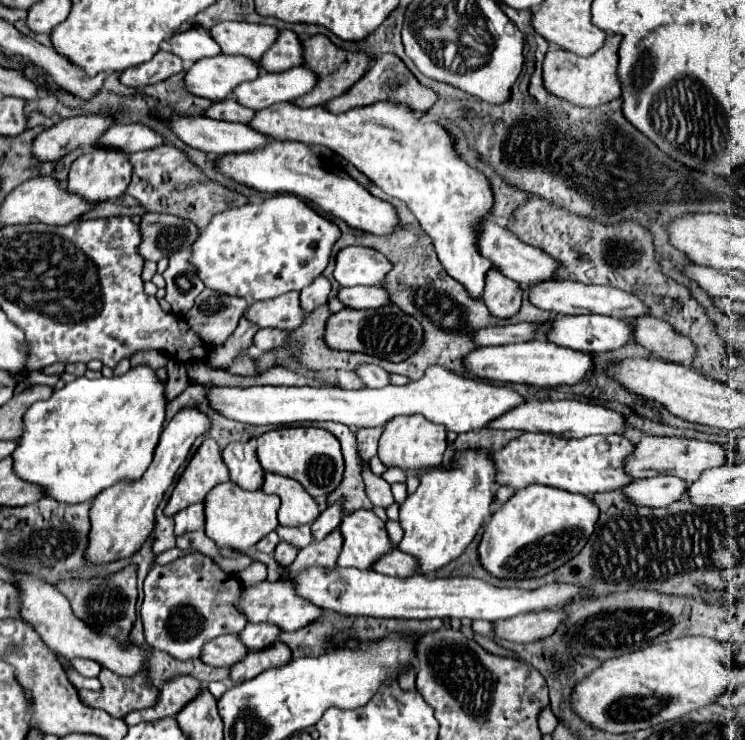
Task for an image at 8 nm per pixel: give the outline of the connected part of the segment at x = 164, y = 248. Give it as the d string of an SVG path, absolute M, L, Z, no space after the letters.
M142 215L140 221L142 241L138 253L146 261L158 263L162 257L170 257L176 251L190 249L190 243L196 241L198 227L190 221L176 219L174 215Z

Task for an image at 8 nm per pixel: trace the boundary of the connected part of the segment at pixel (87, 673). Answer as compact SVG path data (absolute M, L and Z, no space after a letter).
M72 659L70 663L72 663L72 667L74 667L82 677L98 677L98 673L100 673L100 669L102 669L98 663L88 661L88 659Z

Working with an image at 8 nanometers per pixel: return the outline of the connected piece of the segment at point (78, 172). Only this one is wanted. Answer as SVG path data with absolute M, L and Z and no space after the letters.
M86 147L84 155L78 157L68 173L66 191L72 195L80 195L86 203L104 203L114 201L124 195L128 183L130 183L130 163L128 155L120 155L120 151L100 151L96 147Z

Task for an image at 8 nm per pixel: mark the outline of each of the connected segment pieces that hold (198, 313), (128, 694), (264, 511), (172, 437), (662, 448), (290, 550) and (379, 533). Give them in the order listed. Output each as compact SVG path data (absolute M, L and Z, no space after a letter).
M204 289L194 307L186 313L190 329L208 345L222 345L238 327L248 303L240 297L230 297L212 289Z
M102 669L100 677L98 677L100 683L102 683L102 689L98 693L80 693L80 699L88 707L104 709L108 715L124 719L130 711L152 707L156 703L156 699L158 699L158 691L154 687L148 687L146 675L148 675L148 671L142 671L140 675L134 675L134 677L118 677L116 673L112 673L108 669Z
M226 481L216 485L206 495L206 535L218 545L228 547L236 551L248 551L252 545L256 545L264 535L274 531L278 525L276 513L280 507L278 495L268 495L264 491L244 491L234 481Z
M182 409L174 415L174 419L164 427L160 441L156 445L152 463L144 471L144 475L132 483L132 487L112 487L112 491L104 491L104 495L96 495L90 507L90 533L88 547L84 549L84 559L88 565L106 565L118 559L130 559L140 547L152 537L156 527L156 507L162 501L164 491L172 485L178 467L188 457L188 451L194 439L206 433L210 421L198 409Z
M642 437L634 445L634 451L626 457L624 473L632 479L655 477L659 473L672 473L680 477L682 481L692 483L702 475L702 471L720 467L720 465L724 465L722 445L696 441L696 439L684 439L684 437Z
M280 541L274 549L274 559L280 563L280 565L290 565L298 555L298 549L292 545L292 543L286 543L286 541Z
M368 509L346 513L340 523L340 533L344 537L344 545L338 555L338 567L370 569L372 563L384 555L384 551L394 549L384 521Z

